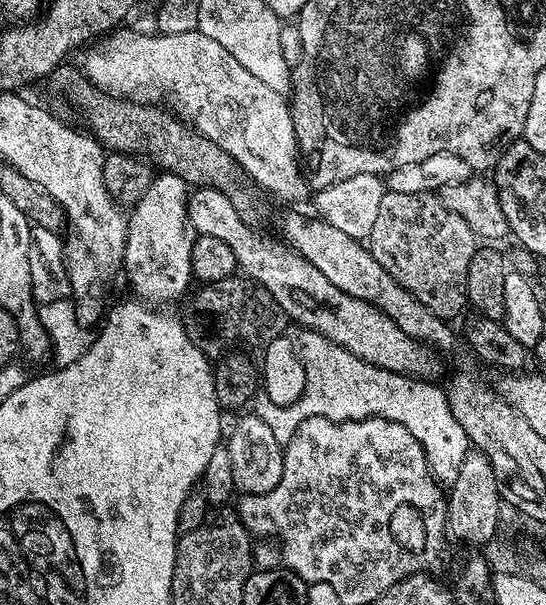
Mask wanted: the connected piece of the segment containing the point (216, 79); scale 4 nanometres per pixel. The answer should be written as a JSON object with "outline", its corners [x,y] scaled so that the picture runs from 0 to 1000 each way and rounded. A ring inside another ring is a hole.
{"outline":[[[216,48],[161,79],[152,122],[172,144],[240,170],[288,174],[304,164],[355,217],[423,253],[495,324],[509,322],[522,339],[557,326],[562,296],[548,268],[537,185],[524,159],[452,121],[401,68],[386,68],[370,51],[264,58],[229,50]]]}

